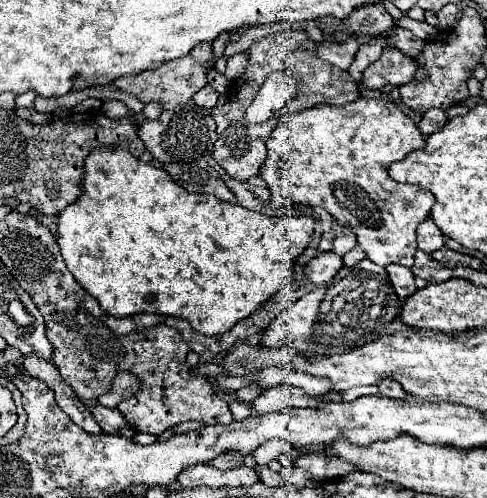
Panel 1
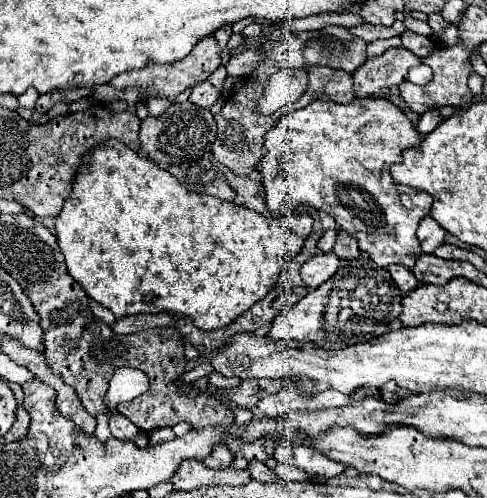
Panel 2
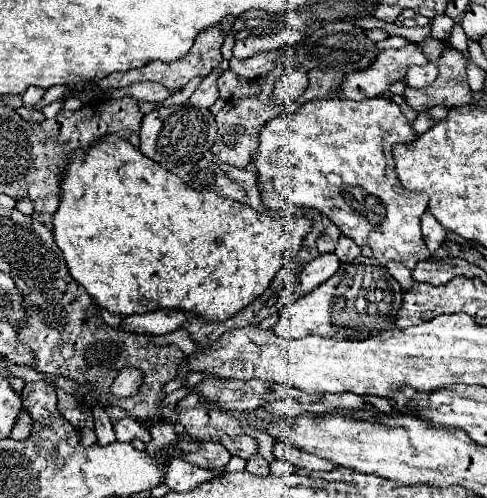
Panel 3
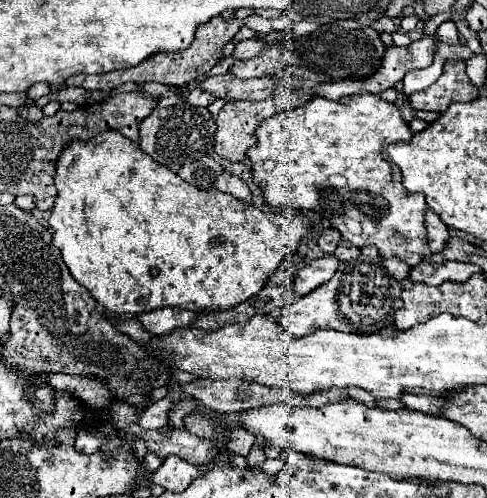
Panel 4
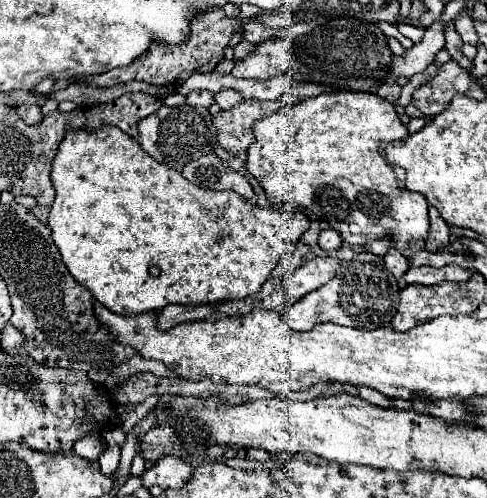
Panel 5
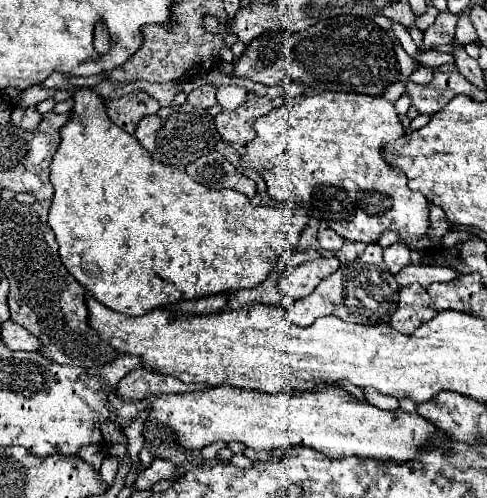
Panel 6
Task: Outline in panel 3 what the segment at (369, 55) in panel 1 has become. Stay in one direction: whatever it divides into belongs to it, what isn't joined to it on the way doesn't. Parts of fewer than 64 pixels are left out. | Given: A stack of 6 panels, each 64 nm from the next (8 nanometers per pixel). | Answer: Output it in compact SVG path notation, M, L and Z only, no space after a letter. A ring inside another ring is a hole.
M390 36L386 40L384 40L382 43L376 43L376 46L378 46L378 49L382 51L382 49L399 49L408 44L408 40L406 40L403 37L399 36Z

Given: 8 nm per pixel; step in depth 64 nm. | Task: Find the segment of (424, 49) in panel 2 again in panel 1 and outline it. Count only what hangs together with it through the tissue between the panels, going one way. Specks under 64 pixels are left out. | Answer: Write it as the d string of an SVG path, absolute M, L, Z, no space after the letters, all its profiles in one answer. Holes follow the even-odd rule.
M396 28L392 36L386 36L386 40L388 40L388 46L400 48L402 52L406 52L412 58L420 56L424 50L424 44L426 44L424 40L416 38L410 30L404 30L404 28Z

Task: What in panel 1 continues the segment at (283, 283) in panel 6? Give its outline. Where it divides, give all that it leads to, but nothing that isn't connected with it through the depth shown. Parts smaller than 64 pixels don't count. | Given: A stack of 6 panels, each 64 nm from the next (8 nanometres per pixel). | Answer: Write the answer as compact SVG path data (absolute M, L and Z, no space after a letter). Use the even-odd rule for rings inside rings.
M322 252L304 266L304 274L310 282L322 286L330 282L340 268L342 268L342 258L336 252Z

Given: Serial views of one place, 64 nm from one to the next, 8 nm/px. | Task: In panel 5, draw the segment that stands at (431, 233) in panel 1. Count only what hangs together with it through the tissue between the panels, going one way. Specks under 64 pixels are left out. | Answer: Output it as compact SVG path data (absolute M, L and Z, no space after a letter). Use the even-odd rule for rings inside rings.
M430 206L430 232L428 232L428 240L426 240L426 248L432 252L438 252L442 248L446 248L450 244L450 228L446 224L446 220L440 216L440 212Z

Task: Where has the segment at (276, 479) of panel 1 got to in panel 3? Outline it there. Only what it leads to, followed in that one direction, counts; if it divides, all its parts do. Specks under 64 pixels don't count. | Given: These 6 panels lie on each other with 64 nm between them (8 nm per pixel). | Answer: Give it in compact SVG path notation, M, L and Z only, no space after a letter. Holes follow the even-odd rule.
M252 454L248 458L248 464L246 464L246 470L256 474L256 476L266 476L268 474L268 462L260 456L260 454Z

